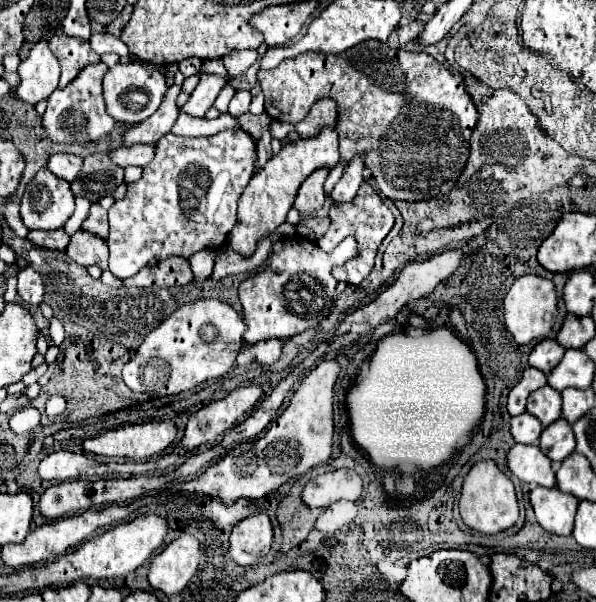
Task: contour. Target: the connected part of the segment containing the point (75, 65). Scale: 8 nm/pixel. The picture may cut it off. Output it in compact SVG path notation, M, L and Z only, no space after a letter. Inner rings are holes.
M53 32L49 36L49 48L61 64L59 88L65 88L71 80L75 80L75 76L87 64L101 62L101 56L97 52L93 52L89 40L81 40L81 38L75 38L75 36Z

